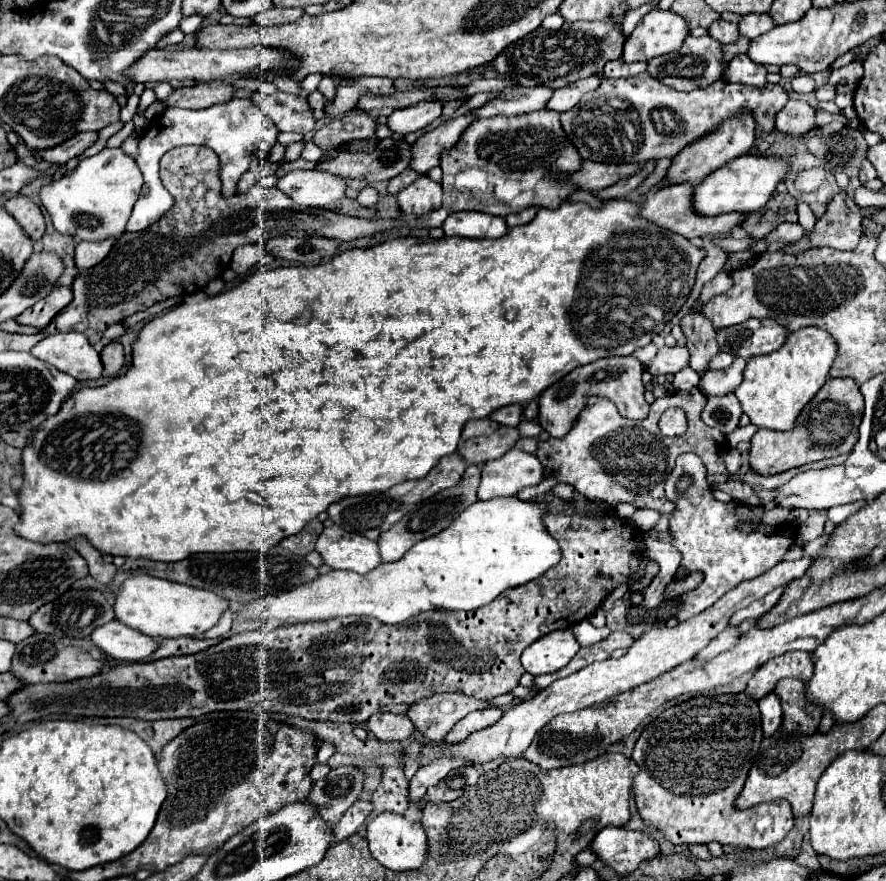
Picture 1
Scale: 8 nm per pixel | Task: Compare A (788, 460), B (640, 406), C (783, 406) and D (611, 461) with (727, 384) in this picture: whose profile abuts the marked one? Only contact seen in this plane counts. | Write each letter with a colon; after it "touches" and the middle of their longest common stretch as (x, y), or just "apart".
A: apart
B: apart
C: touches (742, 376)
D: touches (702, 392)

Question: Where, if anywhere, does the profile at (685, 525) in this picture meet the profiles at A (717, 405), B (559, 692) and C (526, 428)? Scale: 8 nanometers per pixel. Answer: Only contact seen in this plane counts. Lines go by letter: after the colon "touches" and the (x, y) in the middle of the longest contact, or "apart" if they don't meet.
A: apart
B: touches (729, 591)
C: apart

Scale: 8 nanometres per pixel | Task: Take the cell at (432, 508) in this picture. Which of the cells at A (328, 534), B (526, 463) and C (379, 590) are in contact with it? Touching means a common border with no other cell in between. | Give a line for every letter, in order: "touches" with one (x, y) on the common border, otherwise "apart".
A: touches (378, 550)
B: touches (478, 483)
C: touches (429, 536)

